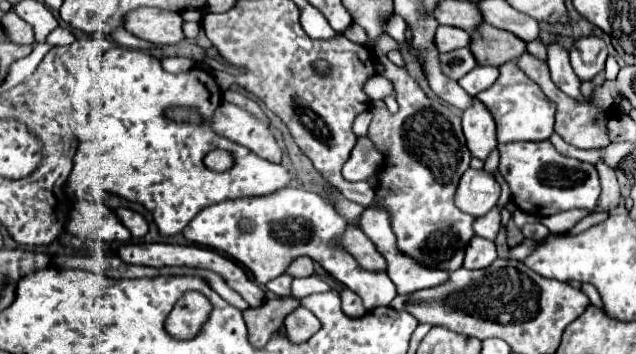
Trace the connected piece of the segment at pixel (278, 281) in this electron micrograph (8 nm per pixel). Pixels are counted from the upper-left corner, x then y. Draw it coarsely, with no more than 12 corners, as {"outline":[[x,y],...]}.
{"outline":[[288,273],[270,281],[280,297],[290,295],[292,277]]}

